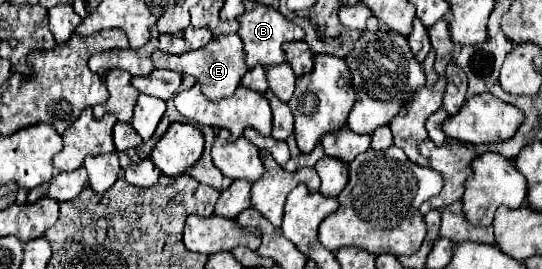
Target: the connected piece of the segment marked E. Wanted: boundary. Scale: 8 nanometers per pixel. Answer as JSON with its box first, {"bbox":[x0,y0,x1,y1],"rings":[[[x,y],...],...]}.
{"bbox":[152,34,246,100],"rings":[[[228,34],[228,36],[218,36],[218,38],[212,38],[210,44],[206,44],[204,48],[198,48],[198,50],[190,50],[190,52],[184,52],[184,54],[164,54],[164,52],[154,52],[152,54],[152,62],[154,62],[154,68],[162,68],[162,70],[174,70],[178,74],[188,74],[192,76],[200,88],[202,88],[202,94],[208,98],[208,100],[222,100],[222,98],[228,98],[234,94],[234,90],[238,88],[242,76],[246,74],[246,64],[244,64],[244,58],[242,58],[242,40],[238,34]]]}

